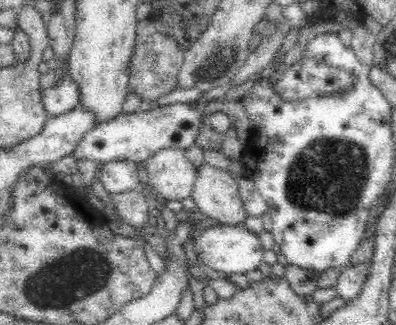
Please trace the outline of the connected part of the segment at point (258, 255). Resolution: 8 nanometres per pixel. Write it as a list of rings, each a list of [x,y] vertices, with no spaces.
[[[244,222],[235,224],[218,224],[208,226],[202,235],[198,235],[195,241],[195,249],[198,257],[212,269],[224,271],[229,276],[231,273],[246,273],[253,269],[258,269],[262,263],[265,251],[262,240],[258,234],[252,232]]]

